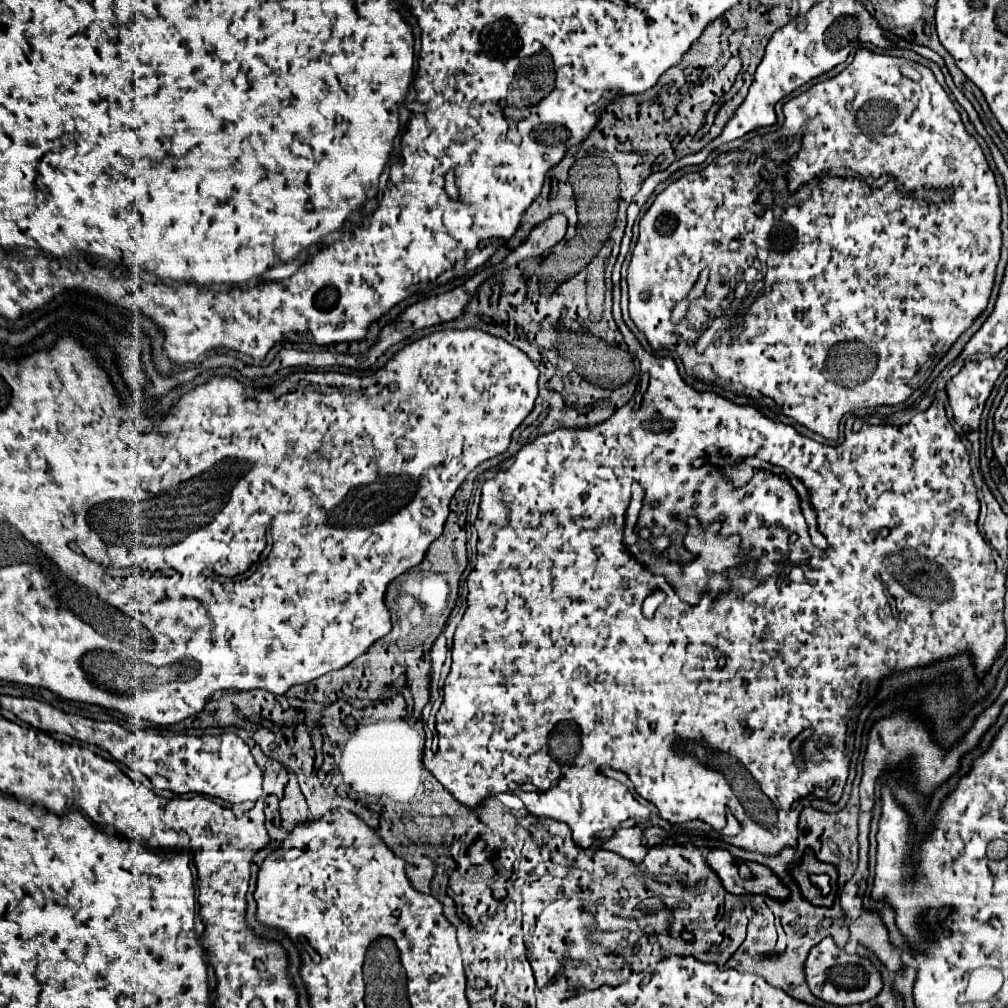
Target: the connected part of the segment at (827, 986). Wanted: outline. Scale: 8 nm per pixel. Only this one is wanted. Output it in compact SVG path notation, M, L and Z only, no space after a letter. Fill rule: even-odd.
M825 937L809 951L809 957L805 961L805 981L815 997L833 1005L855 1005L855 1003L869 1001L883 987L879 971L867 959L855 953L853 955L845 953L835 945L831 937Z

